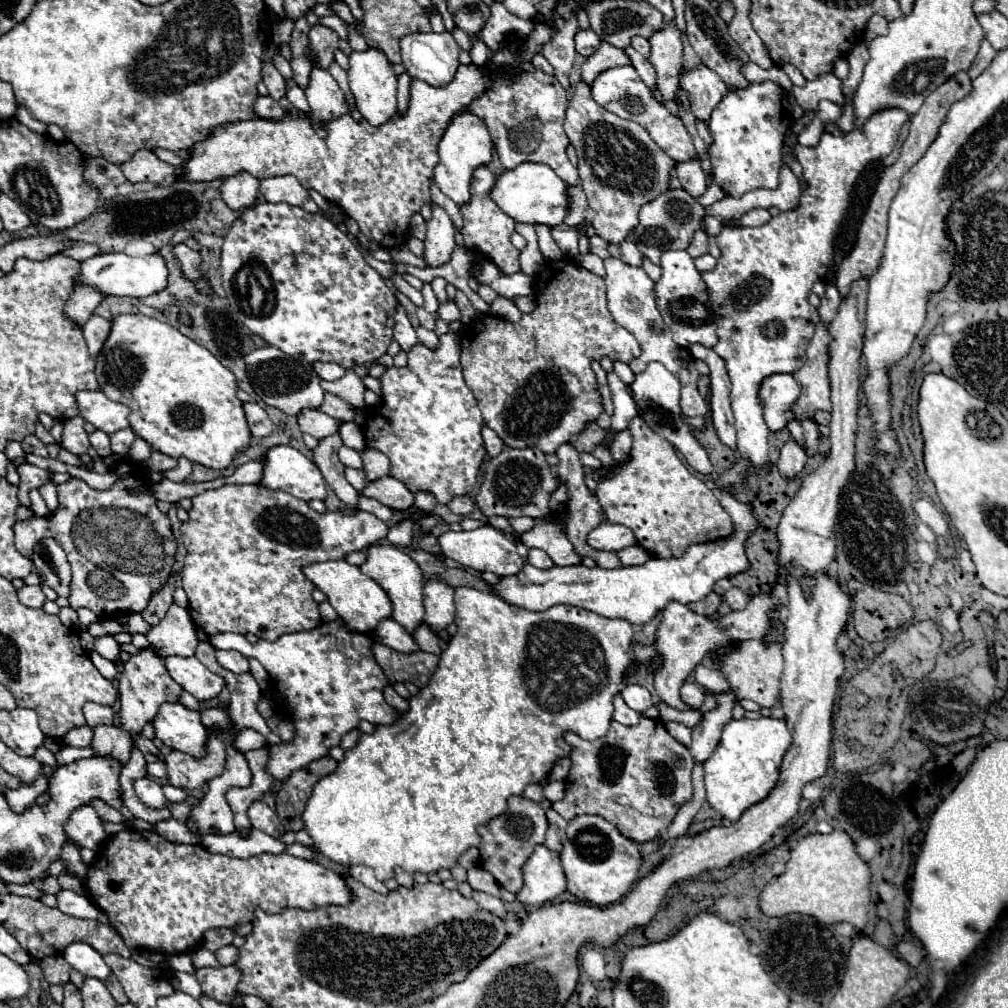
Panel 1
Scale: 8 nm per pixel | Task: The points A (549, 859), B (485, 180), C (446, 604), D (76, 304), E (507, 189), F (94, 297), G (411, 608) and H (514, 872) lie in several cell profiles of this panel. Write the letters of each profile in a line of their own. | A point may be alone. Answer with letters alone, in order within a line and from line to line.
A
B
C
D F
E
G
H

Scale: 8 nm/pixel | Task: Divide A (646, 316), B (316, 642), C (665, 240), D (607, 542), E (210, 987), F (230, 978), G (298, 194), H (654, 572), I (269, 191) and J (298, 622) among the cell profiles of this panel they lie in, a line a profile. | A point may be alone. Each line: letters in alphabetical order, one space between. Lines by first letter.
A
B
C
D
E F
G I
H
J

